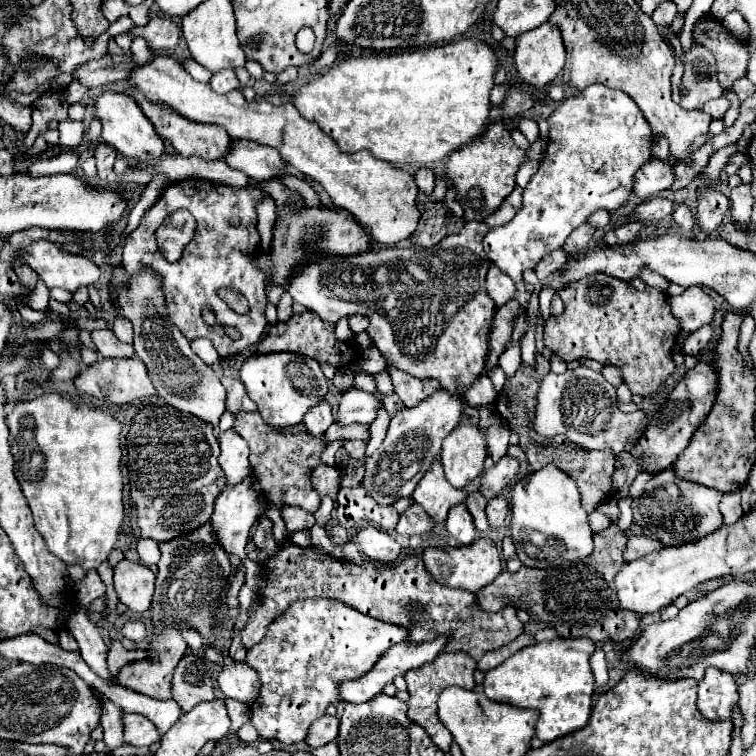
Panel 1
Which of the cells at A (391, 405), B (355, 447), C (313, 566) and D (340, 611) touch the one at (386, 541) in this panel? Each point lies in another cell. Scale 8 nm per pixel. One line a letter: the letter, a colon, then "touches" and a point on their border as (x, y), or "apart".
A: apart
B: apart
C: touches (388, 564)
D: apart

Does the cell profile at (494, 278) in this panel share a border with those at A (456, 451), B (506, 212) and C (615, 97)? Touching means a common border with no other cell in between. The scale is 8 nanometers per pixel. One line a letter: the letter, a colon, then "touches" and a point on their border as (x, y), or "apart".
A: apart
B: apart
C: touches (503, 272)

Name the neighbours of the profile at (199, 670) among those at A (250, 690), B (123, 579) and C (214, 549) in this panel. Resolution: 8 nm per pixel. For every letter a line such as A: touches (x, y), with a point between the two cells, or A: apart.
A: touches (215, 678)
B: apart
C: touches (173, 674)

